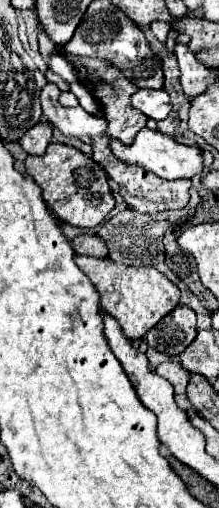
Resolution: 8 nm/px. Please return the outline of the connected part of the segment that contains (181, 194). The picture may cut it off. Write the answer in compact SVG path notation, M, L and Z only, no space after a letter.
M100 141L94 143L94 161L104 165L108 177L112 177L118 183L118 187L120 187L118 193L122 195L126 205L138 213L160 213L160 211L168 211L168 209L182 209L190 199L190 195L188 195L190 179L176 179L176 181L158 179L156 175L142 171L138 165L126 165L122 161L118 161L110 153L106 143L100 143Z

